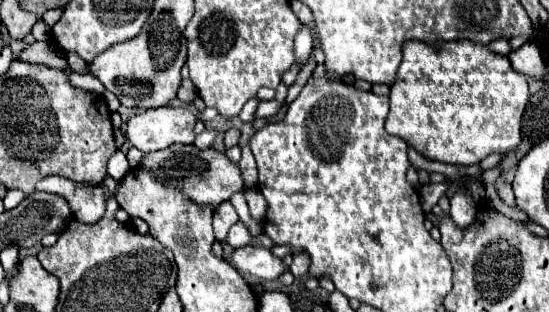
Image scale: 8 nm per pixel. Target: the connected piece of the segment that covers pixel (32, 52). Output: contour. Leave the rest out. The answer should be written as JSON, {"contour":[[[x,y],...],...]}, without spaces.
{"contour":[[[34,42],[32,46],[26,46],[20,52],[20,60],[24,62],[36,62],[36,64],[46,64],[50,68],[68,68],[66,56],[56,50],[52,42]]]}

